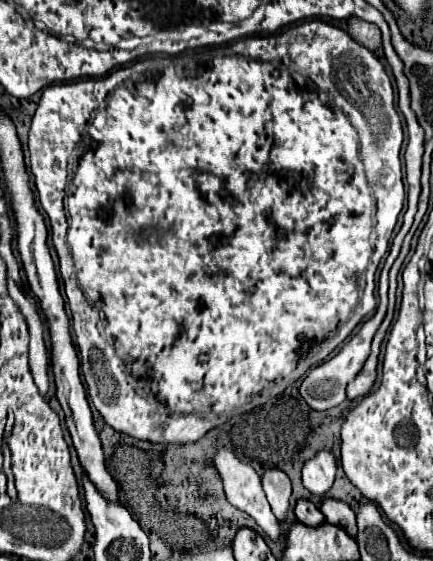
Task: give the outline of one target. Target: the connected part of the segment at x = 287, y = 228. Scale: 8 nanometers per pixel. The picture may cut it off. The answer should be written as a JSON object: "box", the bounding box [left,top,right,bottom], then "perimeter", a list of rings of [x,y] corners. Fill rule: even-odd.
{"box":[29,19,406,445],"perimeter":[[[317,19],[293,25],[267,37],[245,37],[243,41],[223,45],[223,49],[183,51],[179,55],[159,59],[159,69],[161,71],[157,71],[157,57],[149,57],[101,79],[49,85],[43,91],[39,107],[33,115],[29,129],[29,153],[33,183],[37,187],[41,207],[51,221],[51,237],[73,317],[71,325],[75,345],[79,349],[81,371],[95,409],[107,425],[133,439],[185,445],[199,441],[207,431],[224,424],[233,415],[247,413],[279,395],[297,377],[307,373],[307,357],[317,345],[321,363],[352,333],[361,319],[375,309],[373,275],[381,257],[389,250],[389,237],[406,196],[399,159],[403,127],[393,105],[393,85],[383,63],[367,47],[351,39],[343,29]],[[361,135],[369,141],[373,171],[389,173],[389,187],[369,183],[367,167],[361,157]],[[73,151],[77,151],[79,157],[65,205],[67,163]]]}

